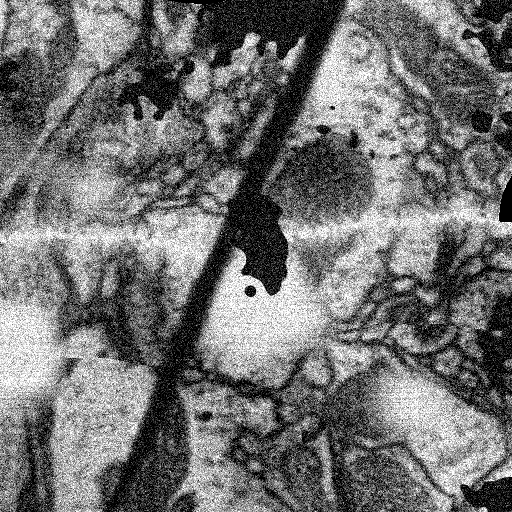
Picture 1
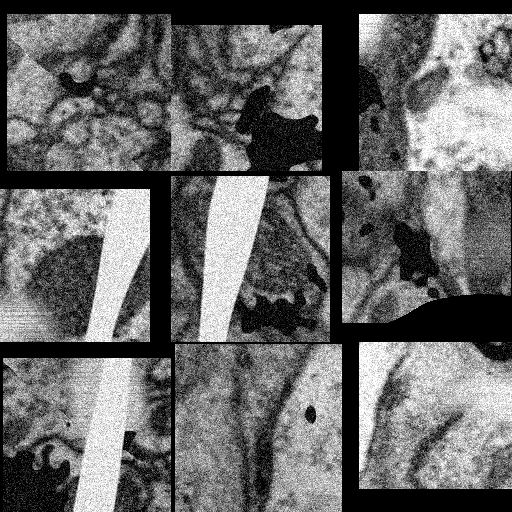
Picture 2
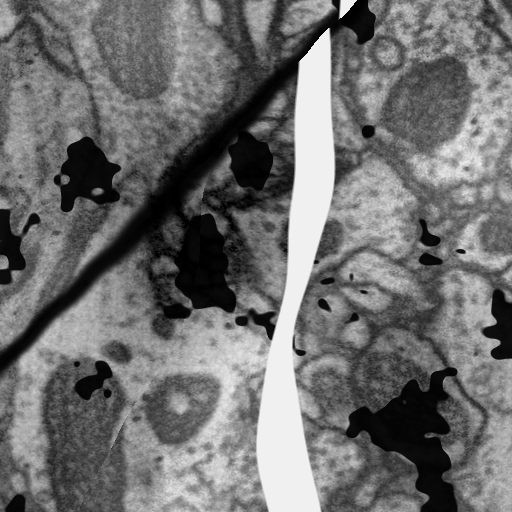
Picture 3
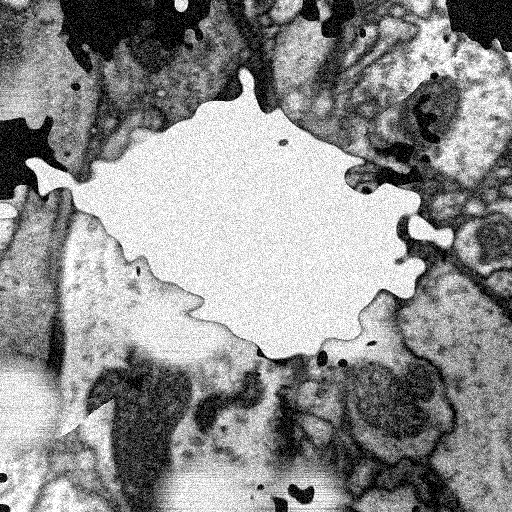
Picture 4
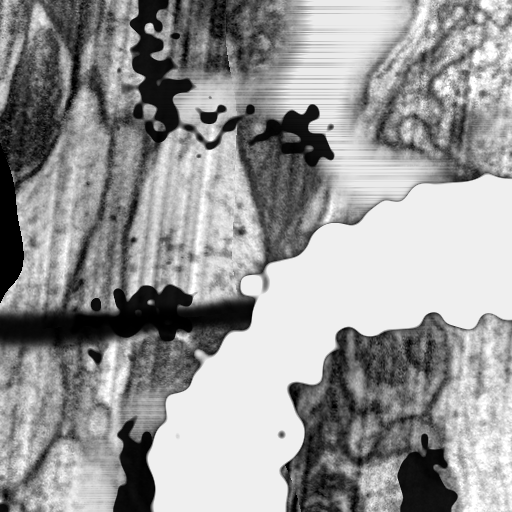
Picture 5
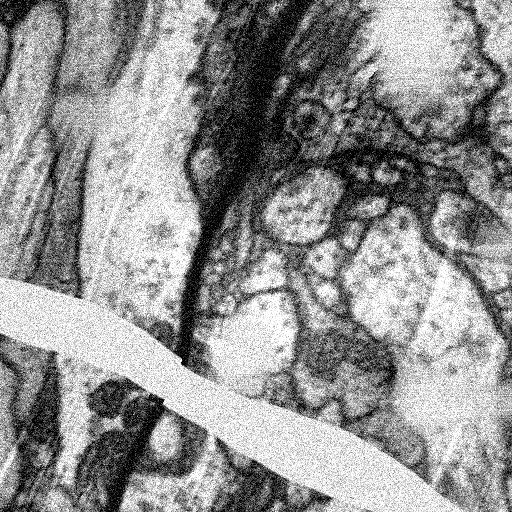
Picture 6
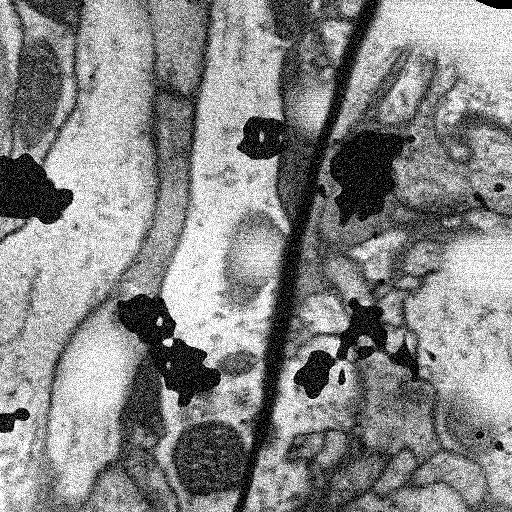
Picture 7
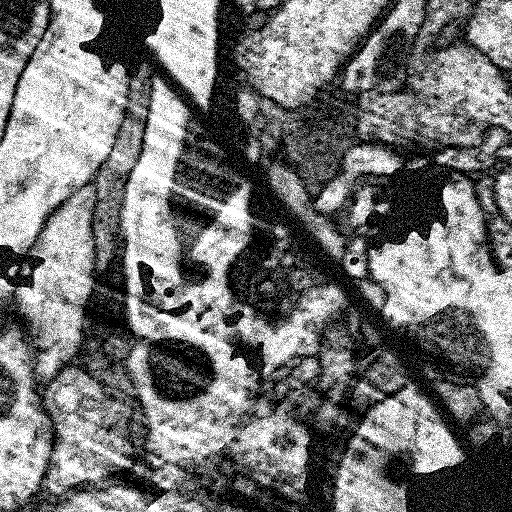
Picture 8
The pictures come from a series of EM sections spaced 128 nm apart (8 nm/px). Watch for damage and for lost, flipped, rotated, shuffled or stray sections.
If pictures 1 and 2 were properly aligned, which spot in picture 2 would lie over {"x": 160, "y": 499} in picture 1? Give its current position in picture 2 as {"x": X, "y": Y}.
{"x": 405, "y": 79}

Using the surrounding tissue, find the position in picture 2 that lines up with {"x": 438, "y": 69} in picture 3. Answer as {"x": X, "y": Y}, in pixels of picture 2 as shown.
{"x": 90, "y": 248}

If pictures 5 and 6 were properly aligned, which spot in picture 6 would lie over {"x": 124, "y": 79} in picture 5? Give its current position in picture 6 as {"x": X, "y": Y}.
{"x": 53, "y": 80}

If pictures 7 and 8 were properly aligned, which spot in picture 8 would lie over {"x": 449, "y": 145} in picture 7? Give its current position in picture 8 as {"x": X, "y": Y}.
{"x": 423, "y": 90}

